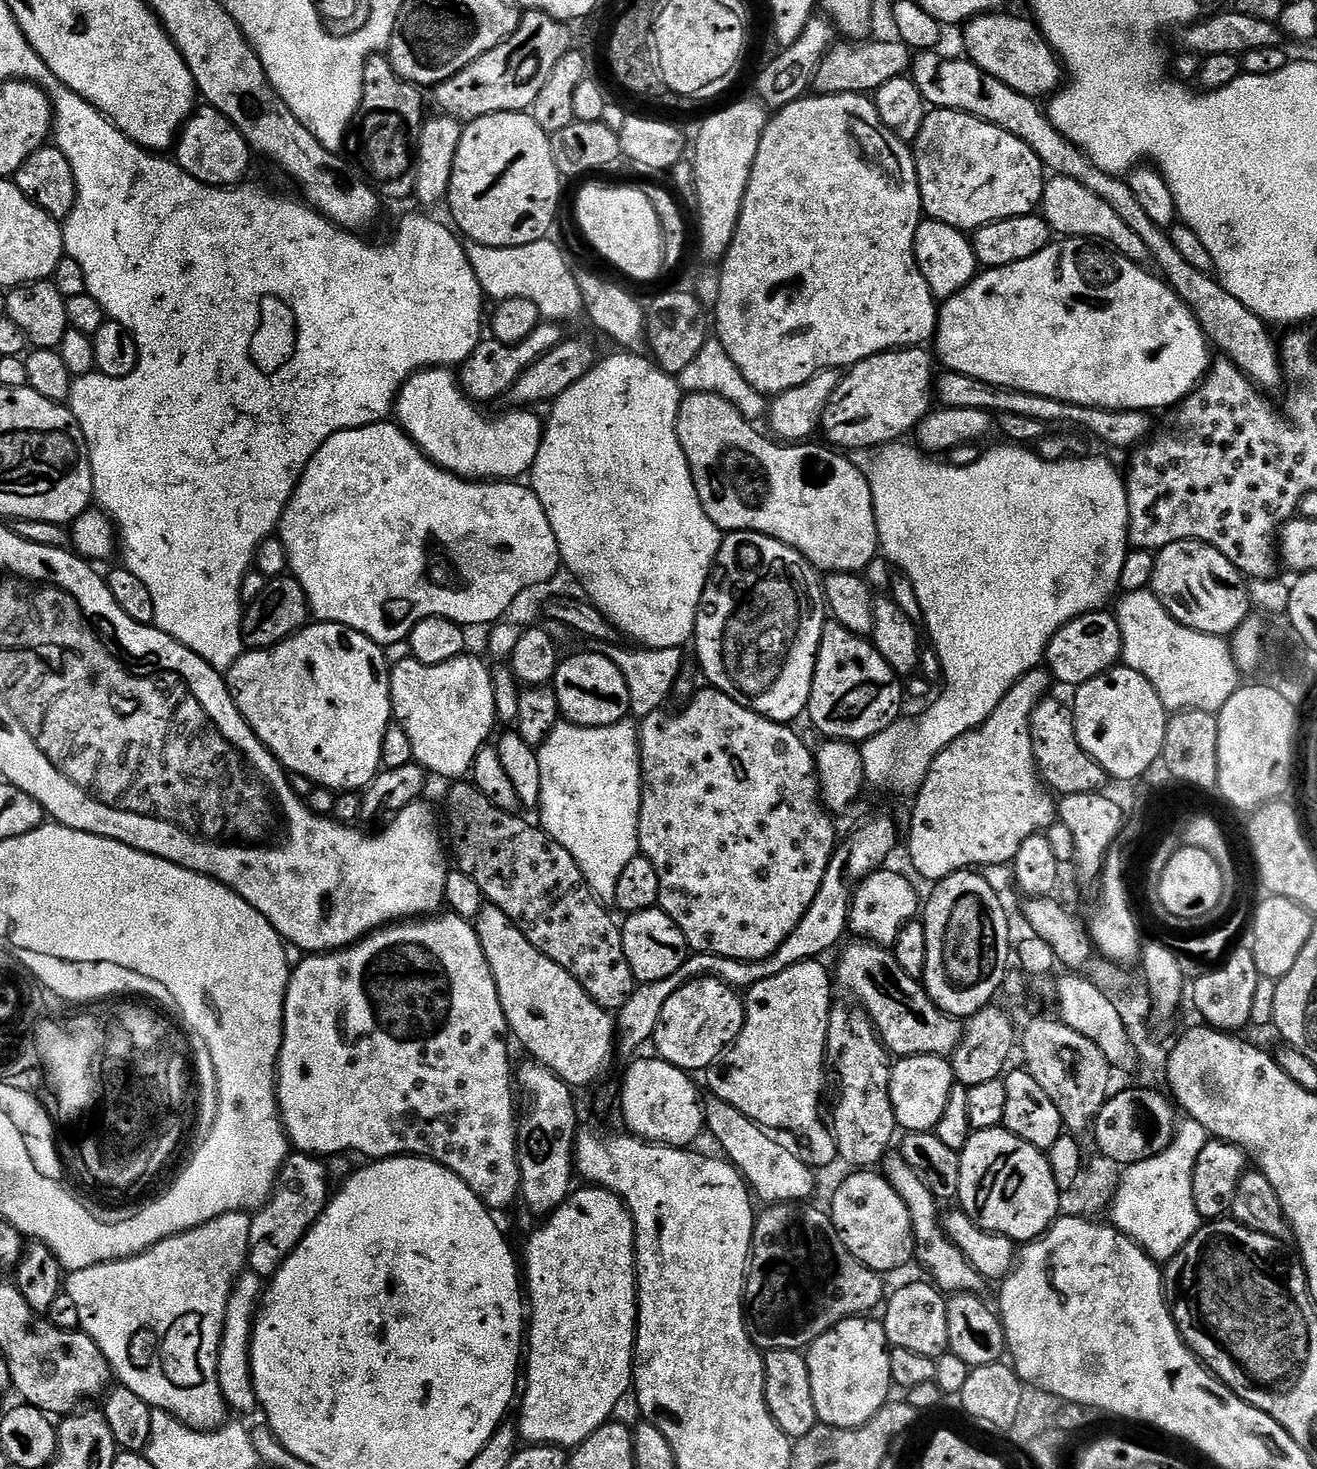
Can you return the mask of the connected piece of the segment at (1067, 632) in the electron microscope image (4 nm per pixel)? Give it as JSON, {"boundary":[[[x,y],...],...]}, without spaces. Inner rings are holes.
{"boundary":[[[1111,611],[1087,612],[1070,621],[1054,634],[1048,643],[1046,668],[1053,681],[1079,686],[1090,682],[1108,669],[1117,667],[1122,660],[1122,634]],[[1048,664],[1048,665],[1047,665]]]}

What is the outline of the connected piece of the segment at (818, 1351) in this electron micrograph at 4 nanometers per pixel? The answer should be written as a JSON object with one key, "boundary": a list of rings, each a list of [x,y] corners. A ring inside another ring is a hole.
{"boundary":[[[853,1316],[851,1320],[844,1320],[841,1324],[836,1324],[833,1328],[828,1329],[828,1331],[821,1334],[815,1342],[806,1350],[806,1355],[808,1357],[808,1369],[810,1370],[810,1394],[814,1394],[814,1410],[816,1411],[816,1419],[819,1423],[829,1424],[830,1426],[834,1426],[835,1428],[857,1428],[858,1426],[862,1426],[866,1422],[870,1422],[870,1418],[874,1418],[874,1414],[878,1414],[878,1410],[883,1408],[885,1404],[889,1403],[890,1397],[888,1396],[891,1392],[894,1392],[894,1385],[892,1379],[890,1378],[890,1345],[888,1339],[886,1338],[886,1334],[884,1333],[884,1325],[881,1323],[879,1319],[876,1320],[868,1320],[872,1318],[865,1318],[864,1316]]]}

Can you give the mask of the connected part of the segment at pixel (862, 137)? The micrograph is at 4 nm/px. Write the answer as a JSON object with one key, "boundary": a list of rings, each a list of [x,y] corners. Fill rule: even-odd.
{"boundary":[[[809,94],[804,99],[795,100],[790,106],[779,109],[769,119],[766,130],[762,134],[762,142],[754,158],[750,182],[746,186],[746,198],[742,202],[736,233],[730,250],[725,254],[718,268],[721,293],[718,294],[718,304],[714,311],[714,336],[725,347],[731,361],[738,366],[746,382],[764,396],[775,398],[781,392],[802,386],[820,372],[847,370],[853,364],[877,356],[879,352],[927,345],[936,333],[938,301],[916,265],[914,238],[921,219],[920,183],[913,149],[905,141],[899,140],[884,125],[875,103],[867,95]]]}

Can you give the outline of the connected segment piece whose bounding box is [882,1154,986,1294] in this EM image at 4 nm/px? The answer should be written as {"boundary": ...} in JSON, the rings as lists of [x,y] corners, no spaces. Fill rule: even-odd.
{"boundary":[[[889,1154],[882,1161],[882,1175],[890,1182],[892,1189],[906,1202],[906,1210],[910,1210],[910,1222],[914,1230],[916,1239],[915,1259],[920,1260],[920,1264],[929,1272],[931,1283],[935,1284],[941,1292],[945,1294],[955,1294],[957,1292],[971,1292],[973,1294],[983,1293],[986,1281],[983,1276],[978,1275],[974,1266],[966,1262],[962,1250],[950,1242],[950,1238],[944,1233],[942,1223],[942,1208],[936,1196],[922,1186],[922,1181],[918,1179],[918,1174],[906,1166],[906,1158],[899,1154]],[[940,1207],[940,1208],[939,1208]]]}

